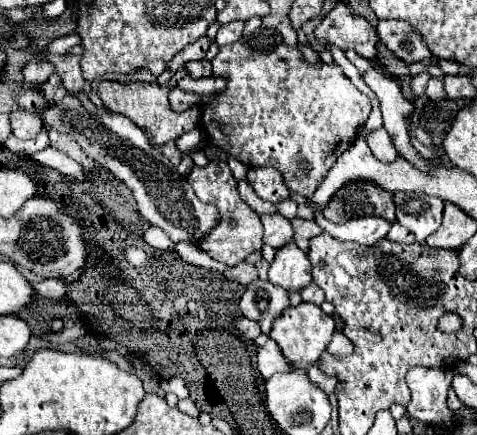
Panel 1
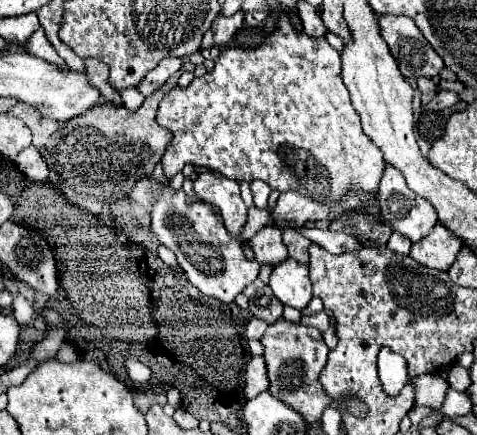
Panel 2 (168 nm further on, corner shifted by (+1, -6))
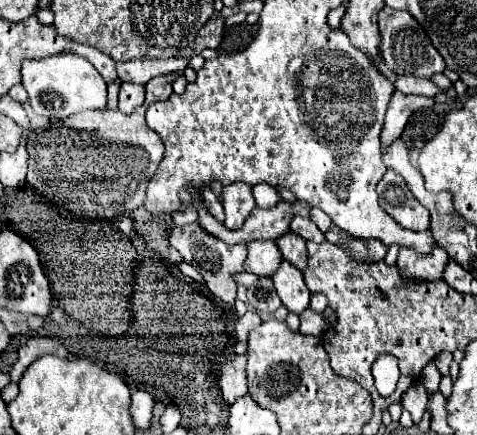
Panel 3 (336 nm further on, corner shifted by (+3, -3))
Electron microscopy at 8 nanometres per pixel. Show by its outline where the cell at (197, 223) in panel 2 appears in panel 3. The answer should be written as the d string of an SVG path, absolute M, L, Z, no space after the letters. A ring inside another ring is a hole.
M198 223L186 225L182 229L172 229L170 231L170 243L180 251L186 263L194 265L206 279L206 285L212 295L220 297L224 303L234 305L236 301L236 281L232 279L234 273L244 271L244 261L246 261L246 245L226 245L220 239L208 235Z

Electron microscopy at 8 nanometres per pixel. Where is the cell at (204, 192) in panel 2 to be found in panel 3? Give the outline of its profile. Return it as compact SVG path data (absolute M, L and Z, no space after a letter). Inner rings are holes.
M232 183L224 187L222 191L222 205L226 213L226 227L228 229L240 229L242 223L248 219L250 211L256 207L252 189L244 183Z

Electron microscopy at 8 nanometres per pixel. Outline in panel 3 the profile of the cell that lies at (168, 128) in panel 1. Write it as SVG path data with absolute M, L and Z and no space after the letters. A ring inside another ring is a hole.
M174 75L154 77L146 85L146 101L130 115L122 111L110 111L110 109L84 111L62 121L50 121L50 125L32 131L26 139L28 185L34 187L48 203L64 207L70 213L78 213L78 217L88 219L88 221L116 219L116 217L136 211L144 201L148 181L154 177L164 157L164 143L158 135L154 135L154 131L148 131L144 113L150 103L166 101L172 95L172 81L174 81Z

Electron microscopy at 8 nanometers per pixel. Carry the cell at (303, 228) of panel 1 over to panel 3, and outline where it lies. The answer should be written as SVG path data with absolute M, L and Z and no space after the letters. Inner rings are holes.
M288 231L286 235L282 235L276 241L276 245L278 245L284 261L292 263L300 271L306 269L306 265L308 265L308 251L306 251L306 241L304 239L300 239L298 235Z

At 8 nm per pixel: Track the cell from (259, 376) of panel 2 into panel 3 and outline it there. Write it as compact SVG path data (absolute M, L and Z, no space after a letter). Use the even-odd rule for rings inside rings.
M236 355L234 359L230 359L226 365L222 365L220 369L220 377L218 377L218 385L220 385L220 393L222 399L232 405L238 397L244 397L248 391L246 385L246 357L244 355Z

